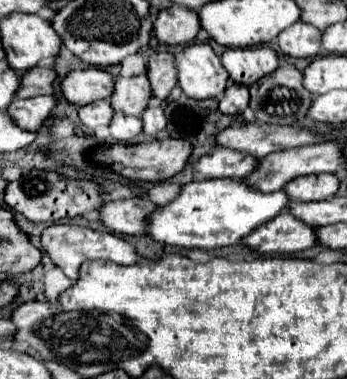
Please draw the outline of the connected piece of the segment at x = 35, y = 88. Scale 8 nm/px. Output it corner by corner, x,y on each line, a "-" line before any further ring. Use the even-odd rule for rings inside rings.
55,58
49,61
42,61
38,67
34,67
32,71
22,73
22,83
16,91
16,99
28,99
28,97
36,97
36,95
52,95
52,83
54,83

